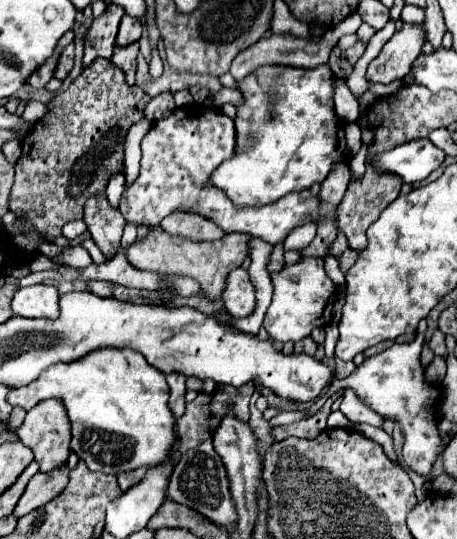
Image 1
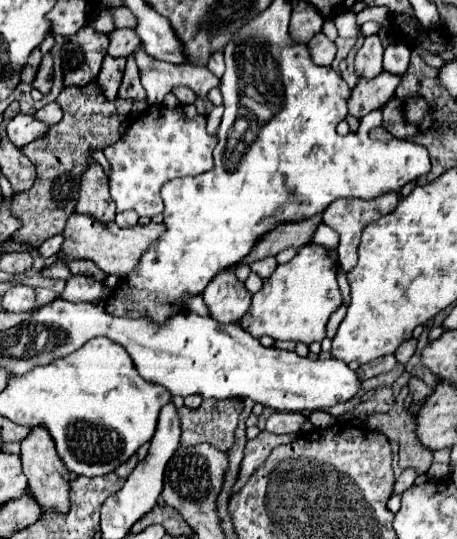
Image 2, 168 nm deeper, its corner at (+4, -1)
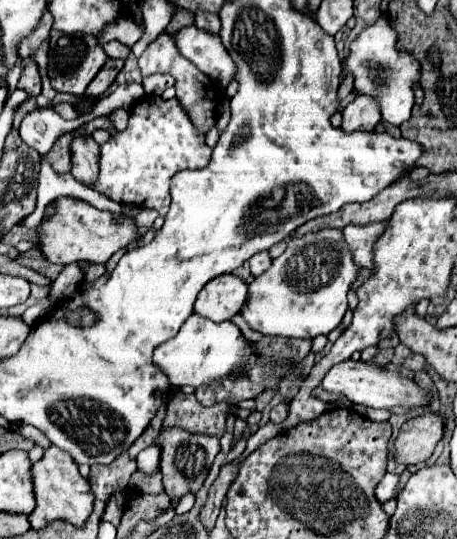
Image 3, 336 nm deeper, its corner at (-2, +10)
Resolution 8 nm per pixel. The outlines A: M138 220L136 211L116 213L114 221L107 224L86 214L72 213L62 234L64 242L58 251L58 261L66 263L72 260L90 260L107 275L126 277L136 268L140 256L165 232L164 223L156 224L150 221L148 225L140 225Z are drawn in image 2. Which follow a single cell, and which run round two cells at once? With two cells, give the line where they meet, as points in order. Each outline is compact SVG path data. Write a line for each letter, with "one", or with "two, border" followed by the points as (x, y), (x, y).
A: two, border (113, 222), (120, 227), (137, 224)

